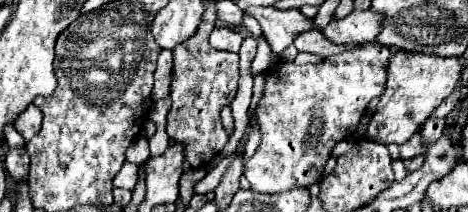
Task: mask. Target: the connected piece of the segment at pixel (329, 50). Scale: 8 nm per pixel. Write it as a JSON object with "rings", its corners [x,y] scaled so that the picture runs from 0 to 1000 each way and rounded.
{"rings":[[[665,142],[660,160],[643,160],[630,179],[626,198],[635,217],[635,236],[647,236],[647,245],[669,245],[669,255],[686,255],[694,274],[703,264],[716,264],[716,255],[729,255],[729,245],[741,245],[750,236],[759,208],[712,208],[703,198],[686,142]]]}

